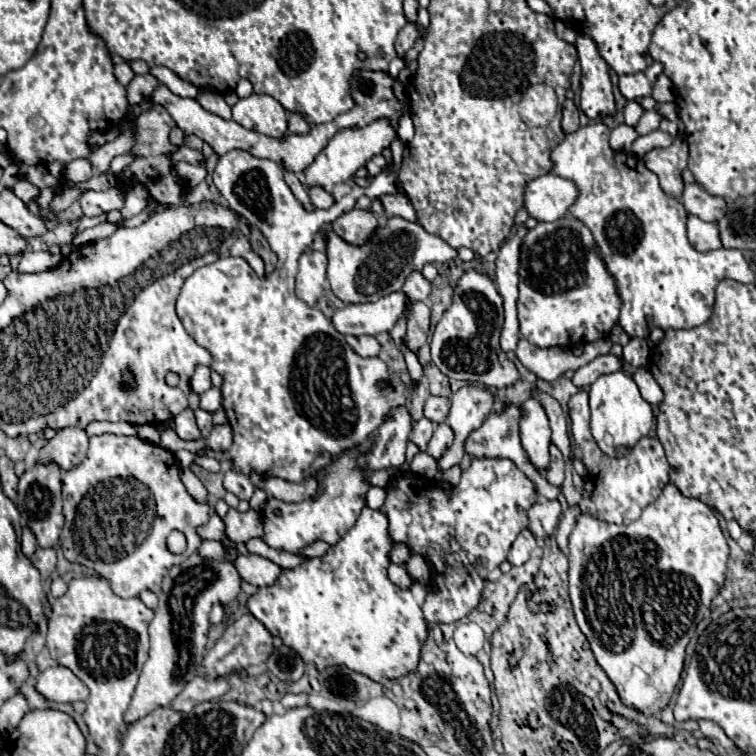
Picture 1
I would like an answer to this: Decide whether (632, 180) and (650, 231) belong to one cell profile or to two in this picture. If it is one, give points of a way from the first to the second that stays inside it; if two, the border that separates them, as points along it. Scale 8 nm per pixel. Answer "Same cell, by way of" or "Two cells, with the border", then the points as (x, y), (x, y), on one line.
Same cell, by way of (631, 203), (645, 221)

